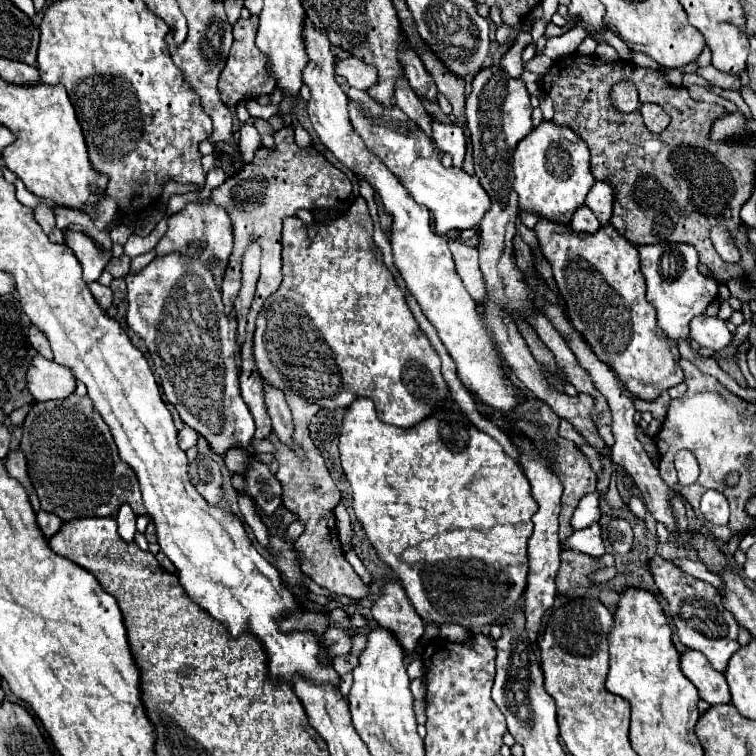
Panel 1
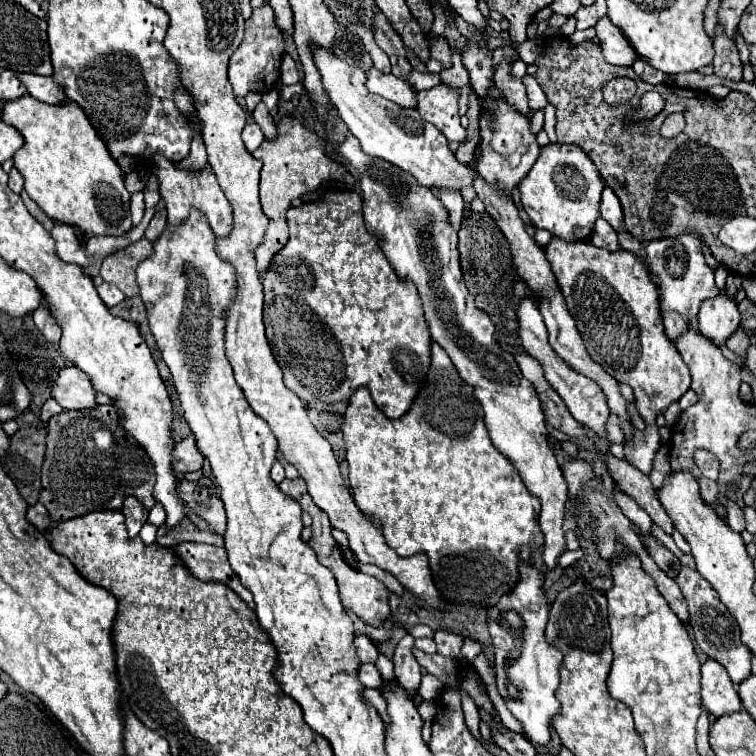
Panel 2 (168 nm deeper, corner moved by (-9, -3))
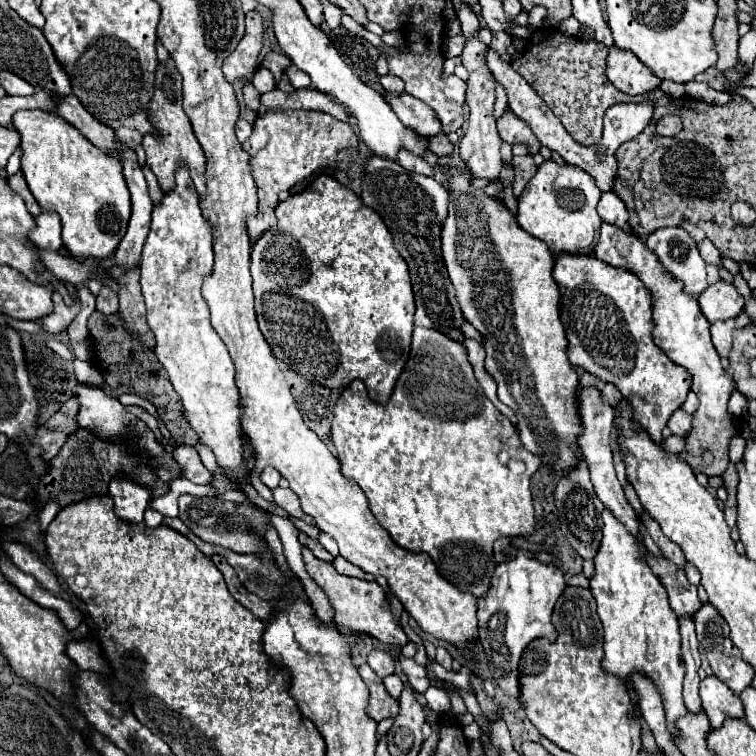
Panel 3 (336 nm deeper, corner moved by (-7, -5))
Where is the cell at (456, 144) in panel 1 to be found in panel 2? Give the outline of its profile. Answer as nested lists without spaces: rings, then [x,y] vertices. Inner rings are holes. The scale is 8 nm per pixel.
[[[437,85],[433,89],[417,93],[419,115],[425,121],[433,123],[449,143],[465,143],[467,139],[467,129],[463,129],[459,123],[457,99],[459,91],[447,85]]]

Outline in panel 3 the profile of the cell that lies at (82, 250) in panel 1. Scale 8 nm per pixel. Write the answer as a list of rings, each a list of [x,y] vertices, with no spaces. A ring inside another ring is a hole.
[[[41,211],[41,215],[35,217],[35,227],[27,233],[27,237],[39,249],[59,251],[59,247],[61,247],[61,221],[59,221],[59,215]]]

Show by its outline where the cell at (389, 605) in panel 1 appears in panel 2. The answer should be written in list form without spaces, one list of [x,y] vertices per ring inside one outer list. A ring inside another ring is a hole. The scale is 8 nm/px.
[[[407,633],[399,641],[395,655],[393,655],[395,677],[397,677],[397,681],[401,681],[401,685],[405,685],[405,689],[409,689],[411,697],[415,697],[415,691],[421,681],[421,665],[417,663],[417,659],[413,655],[413,647],[415,647],[415,637]]]

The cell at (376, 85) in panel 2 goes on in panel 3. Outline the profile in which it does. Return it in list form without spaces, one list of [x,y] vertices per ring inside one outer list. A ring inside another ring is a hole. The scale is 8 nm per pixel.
[[[387,93],[385,99],[407,129],[413,129],[421,137],[435,137],[441,133],[441,123],[437,119],[435,111],[431,111],[431,107],[427,103],[415,99],[407,93],[403,93],[403,95]]]

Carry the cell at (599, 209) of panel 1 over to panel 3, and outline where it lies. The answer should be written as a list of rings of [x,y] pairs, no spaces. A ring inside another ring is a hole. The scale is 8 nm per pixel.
[[[613,191],[601,195],[597,211],[599,211],[599,217],[605,223],[611,223],[611,225],[617,225],[617,227],[623,227],[627,223],[627,207]]]

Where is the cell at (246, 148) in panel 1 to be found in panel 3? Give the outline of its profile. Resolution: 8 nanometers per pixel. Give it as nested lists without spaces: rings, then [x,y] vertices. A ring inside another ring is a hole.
[[[239,117],[239,119],[237,119],[237,123],[235,123],[235,135],[237,135],[237,139],[239,139],[239,143],[243,143],[243,141],[247,141],[247,139],[249,139],[249,135],[251,135],[251,131],[253,131],[253,127],[251,127],[251,123]]]

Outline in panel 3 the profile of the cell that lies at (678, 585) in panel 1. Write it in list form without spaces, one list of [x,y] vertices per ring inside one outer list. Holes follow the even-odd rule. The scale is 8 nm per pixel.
[[[705,603],[697,611],[697,615],[695,615],[695,627],[697,627],[697,639],[703,645],[705,657],[709,661],[715,677],[719,681],[723,681],[733,693],[739,695],[745,687],[751,685],[751,681],[755,677],[755,671],[753,671],[753,667],[747,667],[747,663],[743,663],[743,659],[739,655],[739,649],[731,643],[731,639],[729,639],[729,627],[727,627],[725,619],[715,611],[715,607],[711,607],[711,603]]]

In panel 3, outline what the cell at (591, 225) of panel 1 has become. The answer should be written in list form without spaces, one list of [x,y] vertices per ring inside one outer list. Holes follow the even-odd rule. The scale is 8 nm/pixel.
[[[601,225],[601,239],[595,247],[595,257],[613,265],[631,271],[637,275],[645,287],[651,291],[651,309],[653,309],[653,343],[677,365],[685,367],[693,379],[691,391],[699,397],[701,405],[693,415],[693,429],[687,433],[687,447],[685,453],[679,453],[687,463],[693,467],[693,471],[703,471],[705,475],[721,475],[729,463],[727,451],[729,451],[729,439],[739,433],[739,427],[735,419],[727,411],[727,399],[735,387],[733,379],[725,373],[725,369],[719,363],[719,355],[711,343],[709,335],[709,321],[705,319],[697,299],[693,295],[683,293],[683,283],[677,281],[645,247],[645,243],[635,233],[625,233],[623,229],[615,225]],[[709,449],[715,457],[713,463],[705,463],[701,459],[703,451]]]

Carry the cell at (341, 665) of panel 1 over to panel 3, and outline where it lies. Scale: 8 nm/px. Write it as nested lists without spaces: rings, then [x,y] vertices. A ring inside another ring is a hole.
[[[361,665],[359,667],[359,675],[361,679],[367,683],[369,687],[369,703],[367,703],[367,715],[379,723],[381,719],[387,717],[397,717],[399,715],[399,701],[395,701],[383,687],[383,681],[375,675],[375,671],[371,671],[369,665]]]

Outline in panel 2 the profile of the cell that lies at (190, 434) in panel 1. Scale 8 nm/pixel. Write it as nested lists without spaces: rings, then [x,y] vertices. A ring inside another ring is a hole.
[[[189,435],[187,439],[175,445],[175,455],[173,455],[175,471],[189,473],[189,471],[201,469],[201,465],[203,465],[203,457],[201,457],[201,451],[197,449],[197,441],[193,435]]]

